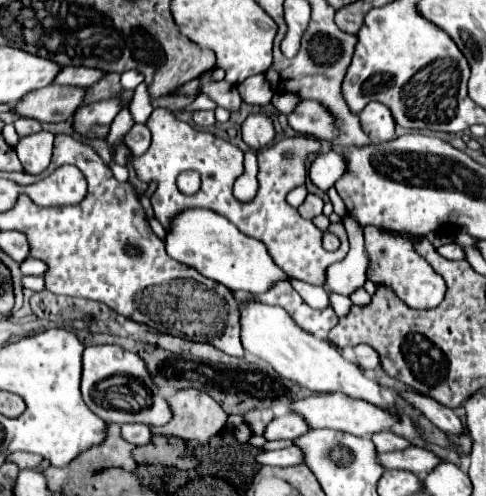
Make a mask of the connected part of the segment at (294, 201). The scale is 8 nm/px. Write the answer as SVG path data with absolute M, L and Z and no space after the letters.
M302 185L302 187L296 187L296 189L292 189L290 193L288 193L288 197L286 197L286 201L290 203L290 207L294 207L294 209L298 209L300 205L302 205L302 201L306 199L306 187Z

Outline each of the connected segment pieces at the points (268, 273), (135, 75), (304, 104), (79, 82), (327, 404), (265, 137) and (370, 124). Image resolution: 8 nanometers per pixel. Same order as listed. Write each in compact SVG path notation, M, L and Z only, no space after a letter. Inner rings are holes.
M210 209L182 211L170 219L166 231L166 251L172 259L198 269L204 277L224 283L232 291L264 293L274 281L288 279L288 275L272 261L264 243L240 233L228 219Z
M126 71L126 73L122 73L122 79L120 79L124 89L136 89L142 81L144 81L144 75L138 71Z
M300 101L296 109L288 115L288 123L300 135L326 141L334 137L336 129L332 115L318 101Z
M62 67L62 71L58 71L58 79L54 79L54 83L62 83L62 85L72 85L72 87L86 87L96 83L104 73L98 69L88 69L88 67Z
M322 393L322 395L310 395L306 399L294 401L290 405L290 411L296 415L302 415L302 419L306 419L306 423L312 429L336 429L336 431L346 431L346 433L354 433L358 437L370 437L372 433L378 431L388 431L398 419L366 401L360 399L350 399L344 393Z
M260 113L258 115L250 115L242 123L242 139L252 149L262 149L262 147L270 145L272 139L274 139L274 127L272 127L270 117L260 115Z
M368 103L360 113L360 123L362 123L362 131L366 131L366 135L372 141L382 143L394 137L392 113L382 103Z

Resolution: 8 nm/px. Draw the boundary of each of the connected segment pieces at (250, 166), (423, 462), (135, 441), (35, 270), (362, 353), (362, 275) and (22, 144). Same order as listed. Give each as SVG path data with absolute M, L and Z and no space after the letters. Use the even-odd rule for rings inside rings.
M248 151L244 155L244 173L236 179L234 183L234 197L240 201L250 201L256 191L258 191L258 181L256 181L256 173L258 173L258 163L256 163L256 153Z
M406 447L402 451L392 451L392 453L378 453L378 463L382 463L384 469L406 469L418 477L426 475L432 471L440 459L420 447Z
M122 425L122 437L132 445L144 445L150 441L150 429L146 425Z
M28 257L20 263L20 271L22 271L22 275L42 275L46 271L46 263Z
M356 345L354 347L354 353L356 353L356 363L360 369L364 369L366 373L370 373L372 369L378 367L378 353L372 349L372 347L366 347L366 345Z
M344 217L344 227L348 234L350 251L340 261L328 267L326 271L326 289L350 295L366 281L366 267L368 267L368 255L364 249L363 227L360 227L352 217Z
M40 131L34 135L22 137L18 141L14 149L26 173L38 175L48 167L50 157L52 157L52 141L54 141L54 135L48 131Z

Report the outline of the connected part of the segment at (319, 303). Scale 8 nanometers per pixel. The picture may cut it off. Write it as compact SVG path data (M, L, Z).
M290 277L290 285L298 291L298 295L314 309L324 309L328 307L328 293L324 287L316 287L316 285L310 285L306 281L300 281L300 279L294 279Z

